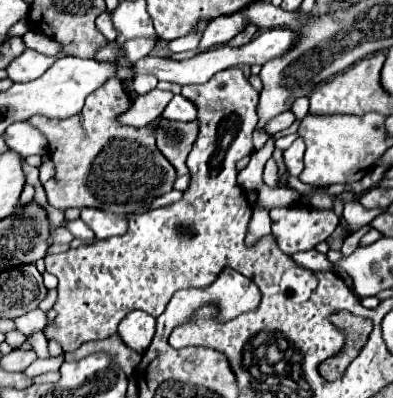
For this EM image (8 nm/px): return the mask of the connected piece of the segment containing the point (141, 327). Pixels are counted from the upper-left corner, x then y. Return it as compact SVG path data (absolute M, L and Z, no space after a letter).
M131 311L119 327L119 337L129 345L131 349L137 349L137 353L143 353L155 333L155 317L143 311Z

